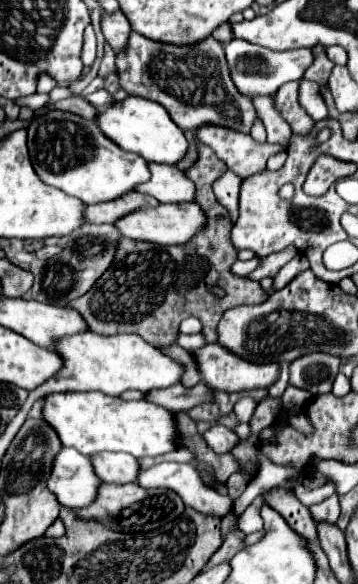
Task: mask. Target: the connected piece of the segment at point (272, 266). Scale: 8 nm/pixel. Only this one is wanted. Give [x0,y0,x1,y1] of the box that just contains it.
[248,247,298,281]

